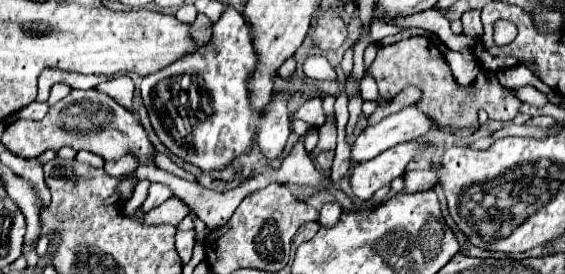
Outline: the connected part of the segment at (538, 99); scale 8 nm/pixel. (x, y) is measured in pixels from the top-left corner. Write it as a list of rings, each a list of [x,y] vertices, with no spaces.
[[[523,86],[523,88],[515,90],[515,94],[517,94],[523,102],[533,104],[533,106],[545,106],[545,104],[549,102],[549,98],[547,98],[543,92],[539,92],[535,86]]]

